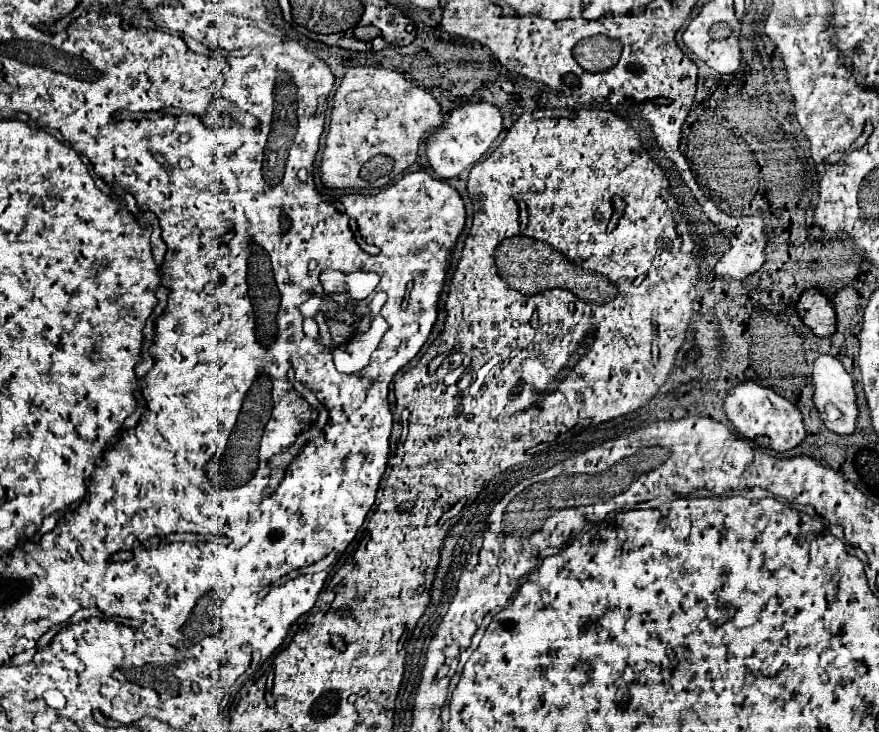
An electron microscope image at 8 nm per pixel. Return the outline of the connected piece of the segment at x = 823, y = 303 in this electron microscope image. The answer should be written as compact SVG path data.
M811 287L805 289L795 305L801 321L815 333L815 335L831 335L835 331L835 311L833 305L827 301L827 297Z

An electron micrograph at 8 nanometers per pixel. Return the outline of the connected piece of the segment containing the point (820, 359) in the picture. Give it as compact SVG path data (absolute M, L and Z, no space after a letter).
M817 355L811 383L813 383L813 403L819 411L825 427L839 435L851 435L855 429L855 419L857 419L857 405L855 405L853 379L843 369L843 363L835 355Z

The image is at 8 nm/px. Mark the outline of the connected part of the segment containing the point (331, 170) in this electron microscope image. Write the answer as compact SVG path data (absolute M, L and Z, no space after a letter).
M351 67L333 97L321 179L333 189L381 189L415 163L417 147L441 125L441 105L431 91L415 87L391 69Z

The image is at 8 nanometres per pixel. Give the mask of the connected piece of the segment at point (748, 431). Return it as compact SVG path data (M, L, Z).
M741 381L727 391L723 401L723 411L735 431L747 439L753 439L755 445L773 451L789 451L797 447L805 437L805 427L799 409L777 395L769 387L761 387L755 381Z

